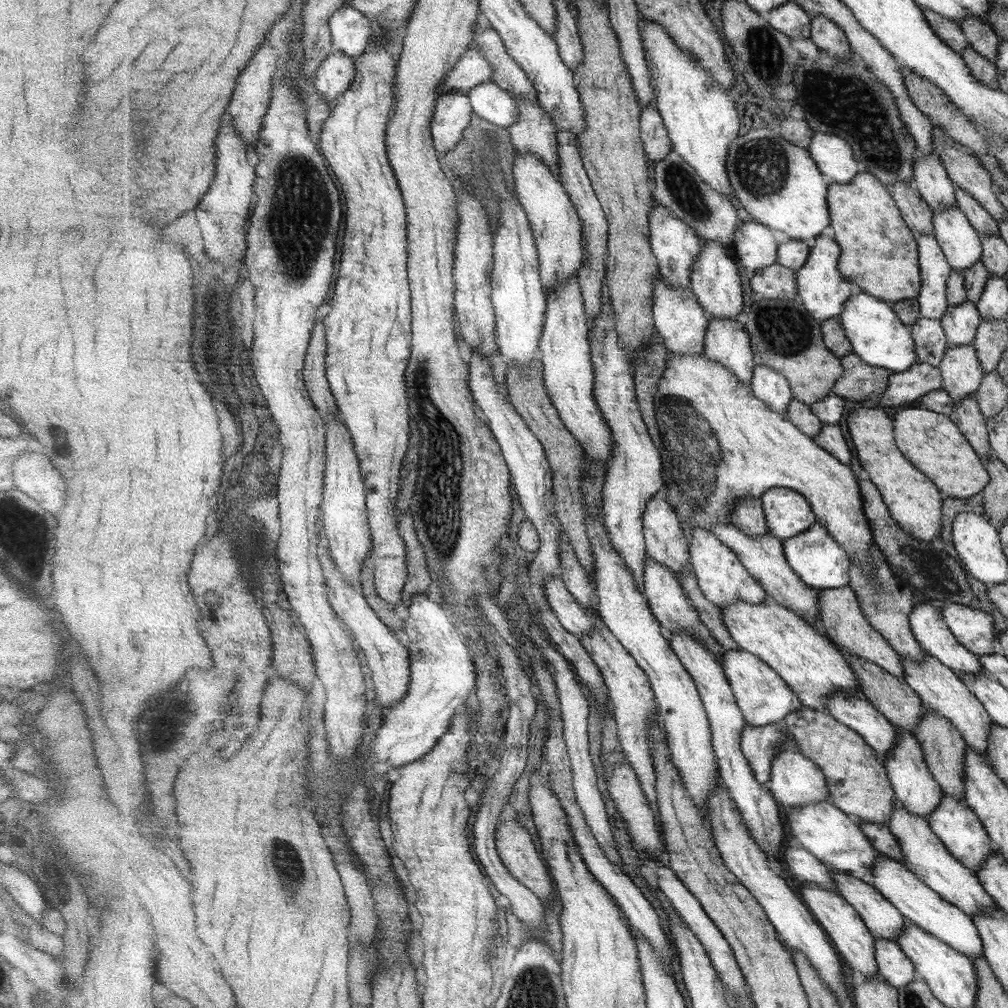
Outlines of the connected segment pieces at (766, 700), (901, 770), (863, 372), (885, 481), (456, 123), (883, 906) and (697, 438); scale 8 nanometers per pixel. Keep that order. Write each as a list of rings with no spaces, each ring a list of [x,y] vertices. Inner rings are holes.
[[[730,649],[722,660],[738,705],[750,725],[783,723],[787,715],[804,705],[790,684],[770,664],[767,664],[767,661],[755,653],[743,649]]]
[[[896,726],[896,731],[898,736],[896,745],[893,747],[889,760],[884,762],[886,771],[894,785],[899,804],[908,808],[912,813],[928,818],[939,806],[943,795],[945,795],[944,790],[939,781],[935,780],[930,766],[927,765],[920,740],[911,731],[903,727]]]
[[[857,353],[840,358],[844,375],[835,383],[834,393],[851,401],[867,400],[871,396],[881,397],[890,385],[890,368],[867,364]]]
[[[852,408],[846,418],[848,432],[852,438],[861,466],[870,475],[870,480],[882,493],[890,516],[899,526],[910,532],[917,540],[932,544],[941,536],[943,529],[943,506],[947,498],[933,480],[929,480],[921,470],[917,470],[897,448],[893,438],[893,420],[881,408]]]
[[[441,94],[431,123],[434,146],[441,154],[449,153],[461,142],[463,132],[473,118],[473,112],[474,108],[468,94]]]
[[[831,871],[838,893],[857,909],[871,932],[896,941],[908,924],[906,916],[872,884],[852,874]]]
[[[671,355],[666,371],[658,382],[656,409],[663,434],[665,452],[661,452],[663,462],[663,482],[665,500],[675,508],[682,522],[689,522],[692,539],[695,529],[711,529],[731,520],[733,506],[743,498],[763,498],[771,488],[791,488],[802,493],[811,503],[818,523],[825,526],[835,540],[845,548],[852,562],[859,563],[866,573],[874,576],[871,553],[875,537],[865,514],[858,477],[850,465],[827,452],[813,437],[807,436],[788,416],[775,412],[767,401],[754,395],[749,383],[744,383],[727,365],[702,355]]]

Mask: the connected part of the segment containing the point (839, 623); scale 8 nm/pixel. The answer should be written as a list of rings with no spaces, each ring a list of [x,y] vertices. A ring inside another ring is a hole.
[[[847,585],[841,588],[819,590],[819,604],[821,605],[821,627],[826,634],[843,649],[847,649],[860,657],[866,658],[887,672],[904,678],[904,668],[901,655],[893,648],[892,644],[877,631],[866,614],[863,613],[857,593]]]

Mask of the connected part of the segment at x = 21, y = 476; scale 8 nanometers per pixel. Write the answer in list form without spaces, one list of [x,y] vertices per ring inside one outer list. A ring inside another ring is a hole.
[[[23,452],[11,464],[13,486],[35,500],[45,512],[55,514],[63,504],[63,480],[47,456]]]

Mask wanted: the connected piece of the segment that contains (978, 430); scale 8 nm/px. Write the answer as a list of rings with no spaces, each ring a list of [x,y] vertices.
[[[975,394],[964,398],[950,417],[956,421],[961,432],[967,437],[980,457],[990,458],[994,454],[990,443],[988,418],[985,418],[981,412]]]

